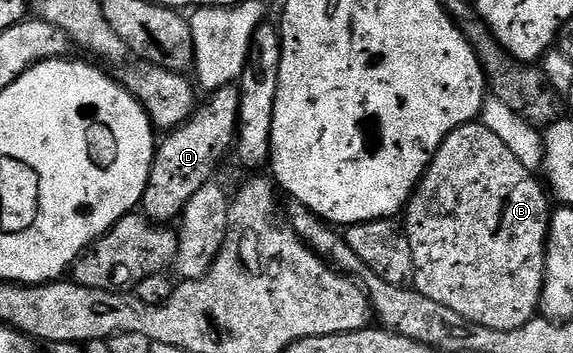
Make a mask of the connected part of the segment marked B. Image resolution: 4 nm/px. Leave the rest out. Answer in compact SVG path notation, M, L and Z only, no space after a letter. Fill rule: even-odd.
M483 123L459 125L453 133L446 135L438 151L433 153L428 169L417 183L412 196L408 198L408 204L402 213L402 218L404 217L402 228L408 234L410 251L414 255L412 281L415 289L422 295L426 295L426 299L434 299L434 303L442 303L442 307L450 307L450 311L458 311L458 315L462 315L462 319L466 319L470 324L494 327L494 331L514 331L533 320L540 309L540 295L544 286L544 252L548 250L550 220L550 208L548 209L550 197L541 178L536 176L533 170L522 167L522 163L518 163L518 158L510 152L510 147L506 147L506 143L502 143L502 139L498 139L498 135L494 135L494 131L487 129Z

